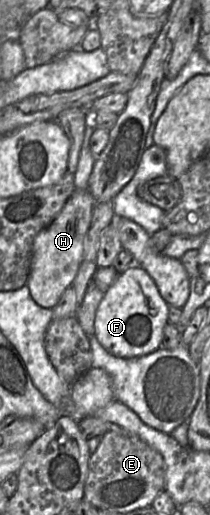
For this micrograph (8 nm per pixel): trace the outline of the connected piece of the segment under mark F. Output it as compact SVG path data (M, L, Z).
M134 263L118 274L103 294L96 310L95 336L102 347L116 357L134 358L149 354L161 347L163 329L168 323L168 308L150 275Z

